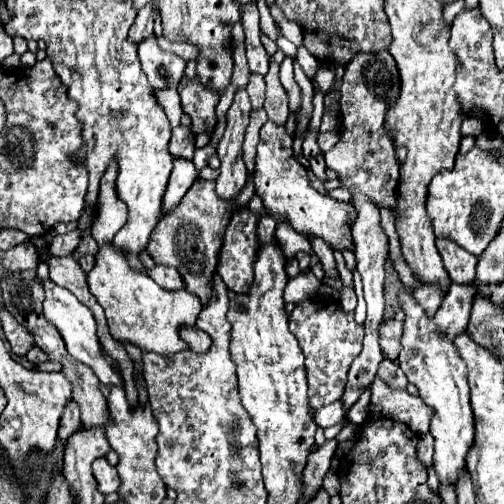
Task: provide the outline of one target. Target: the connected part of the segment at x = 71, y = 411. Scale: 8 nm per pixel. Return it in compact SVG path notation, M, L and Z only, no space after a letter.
M68 402L64 416L60 420L60 428L58 428L58 440L66 446L66 440L72 436L72 432L76 432L76 428L80 428L80 410L74 402Z

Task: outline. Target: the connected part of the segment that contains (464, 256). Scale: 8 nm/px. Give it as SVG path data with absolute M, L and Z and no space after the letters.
M442 236L436 238L436 248L442 256L444 268L452 282L456 284L472 284L476 276L476 256L470 252L464 252L458 244L452 244L452 240L444 240Z

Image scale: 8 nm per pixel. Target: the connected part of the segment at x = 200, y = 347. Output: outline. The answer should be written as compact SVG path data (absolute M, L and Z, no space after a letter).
M180 328L180 338L184 338L184 342L190 346L190 350L194 352L206 352L210 348L210 336L202 330L194 328Z

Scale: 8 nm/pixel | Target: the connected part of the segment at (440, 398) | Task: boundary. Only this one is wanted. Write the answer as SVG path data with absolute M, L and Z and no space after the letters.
M404 288L398 294L400 308L404 312L404 332L400 350L400 368L408 382L418 388L420 398L434 414L430 422L430 434L434 436L434 470L442 484L456 484L460 472L466 468L464 456L474 442L474 416L470 408L470 386L466 378L466 364L460 360L454 342L436 328L434 320L426 316L424 308L414 300L412 292Z

